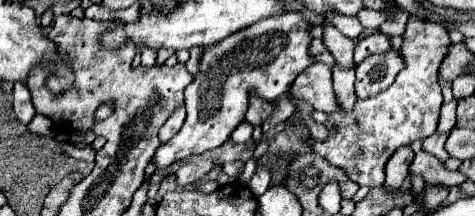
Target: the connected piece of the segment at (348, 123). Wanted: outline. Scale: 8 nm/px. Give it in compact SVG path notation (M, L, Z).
M410 17L404 31L402 53L406 59L406 69L400 71L396 81L382 93L370 99L356 99L352 111L344 111L340 105L328 115L326 127L330 131L326 141L310 137L314 153L328 159L334 167L342 169L350 181L360 187L380 187L384 183L386 161L394 155L396 147L412 145L418 139L426 139L436 131L442 89L438 83L438 69L448 53L450 37L448 31L430 21Z

